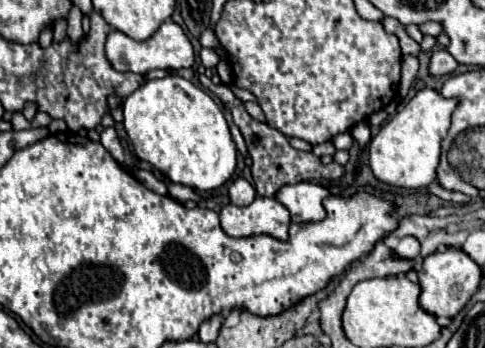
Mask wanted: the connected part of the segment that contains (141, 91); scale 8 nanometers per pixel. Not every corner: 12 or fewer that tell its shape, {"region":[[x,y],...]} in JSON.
{"region":[[181,76],[123,102],[137,158],[205,192],[237,150],[221,108]]}

